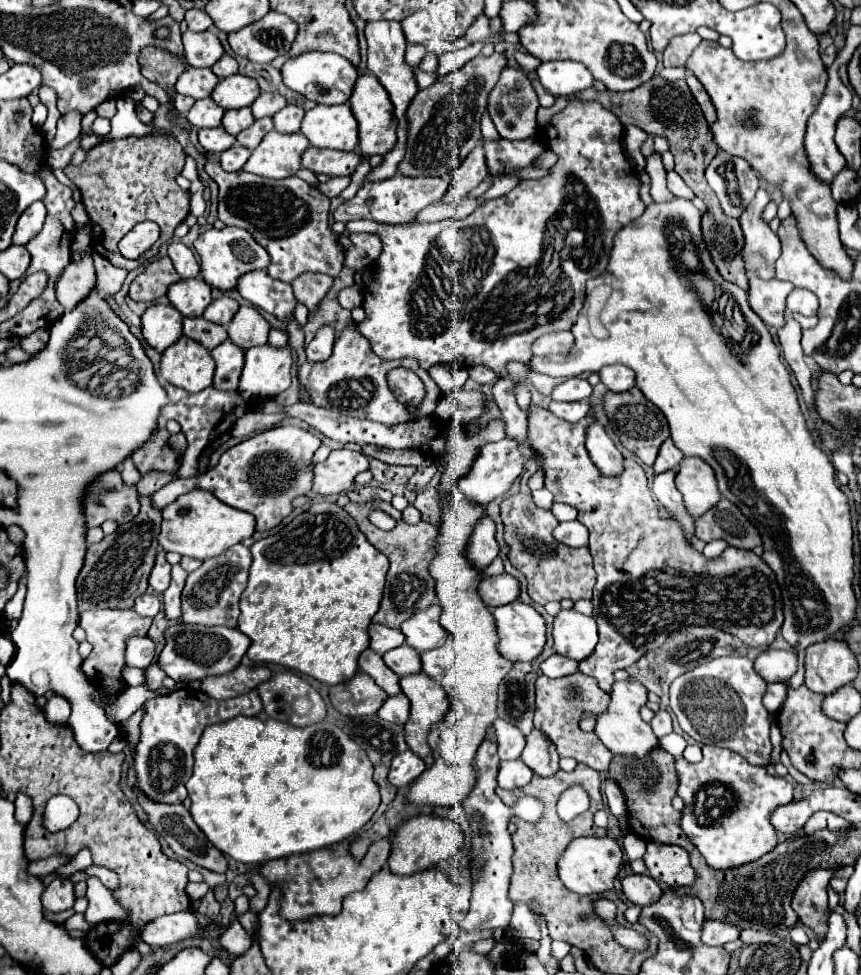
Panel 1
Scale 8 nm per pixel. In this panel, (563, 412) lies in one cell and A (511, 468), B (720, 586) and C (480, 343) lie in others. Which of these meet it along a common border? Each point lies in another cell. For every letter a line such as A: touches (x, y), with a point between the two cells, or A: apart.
A: apart
B: touches (566, 419)
C: apart

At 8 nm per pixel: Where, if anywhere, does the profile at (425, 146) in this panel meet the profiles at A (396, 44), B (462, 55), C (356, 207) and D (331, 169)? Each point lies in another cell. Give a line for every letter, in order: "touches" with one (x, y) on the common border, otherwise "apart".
A: touches (406, 129)
B: touches (462, 67)
C: touches (421, 176)
D: apart

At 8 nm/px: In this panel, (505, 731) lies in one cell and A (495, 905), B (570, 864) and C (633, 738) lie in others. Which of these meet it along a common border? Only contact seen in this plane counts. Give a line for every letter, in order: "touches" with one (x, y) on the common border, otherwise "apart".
A: touches (496, 746)
B: apart
C: apart

